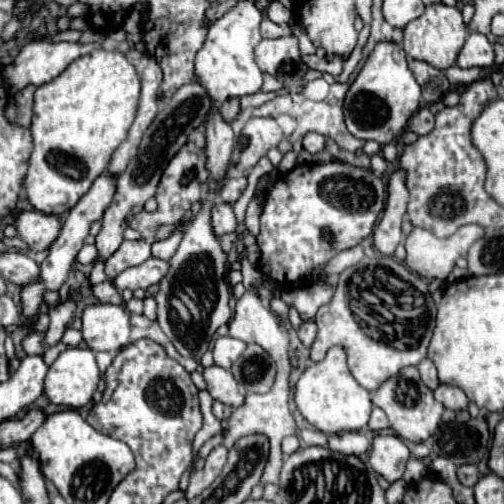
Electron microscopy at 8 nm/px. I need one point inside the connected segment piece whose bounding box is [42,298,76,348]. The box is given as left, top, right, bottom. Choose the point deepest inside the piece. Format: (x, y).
(61, 315)

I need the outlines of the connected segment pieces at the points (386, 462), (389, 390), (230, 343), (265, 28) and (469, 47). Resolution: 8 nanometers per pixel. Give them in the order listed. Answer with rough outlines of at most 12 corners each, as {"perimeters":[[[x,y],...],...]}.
{"perimeters":[[[378,434],[368,464],[388,482],[404,474],[410,452],[398,436]],[[400,370],[372,394],[394,432],[428,440],[444,406],[420,380]],[[232,336],[214,344],[214,364],[230,368],[246,344]],[[262,20],[264,38],[280,38],[286,28],[274,24],[272,20]],[[478,32],[466,38],[456,64],[488,68],[494,50],[488,38]]]}

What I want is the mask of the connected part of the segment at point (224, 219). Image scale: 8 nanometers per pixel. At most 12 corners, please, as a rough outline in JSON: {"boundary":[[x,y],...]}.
{"boundary":[[224,200],[212,208],[212,226],[218,236],[236,230],[232,204]]}

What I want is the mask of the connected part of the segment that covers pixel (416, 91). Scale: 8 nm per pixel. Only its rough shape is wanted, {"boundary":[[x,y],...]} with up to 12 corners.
{"boundary":[[378,42],[348,88],[348,130],[382,146],[420,108],[396,42]]}

